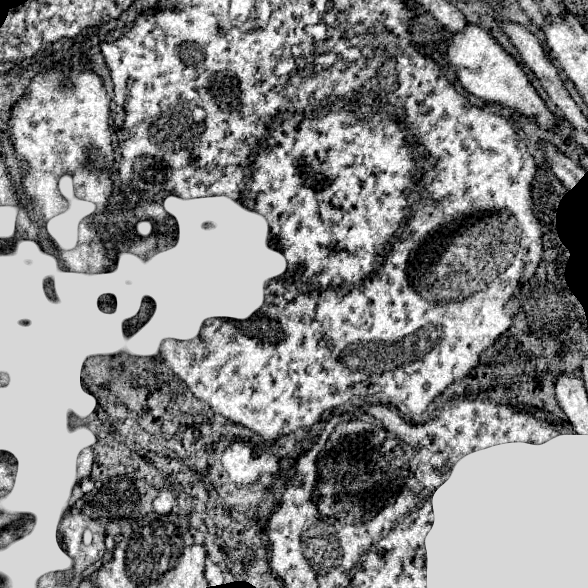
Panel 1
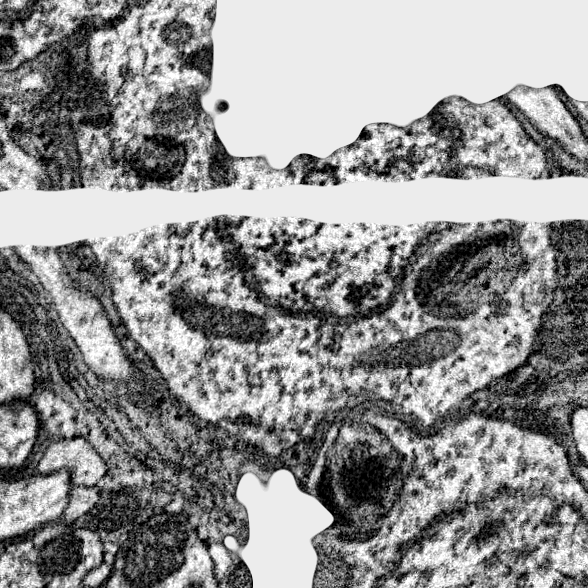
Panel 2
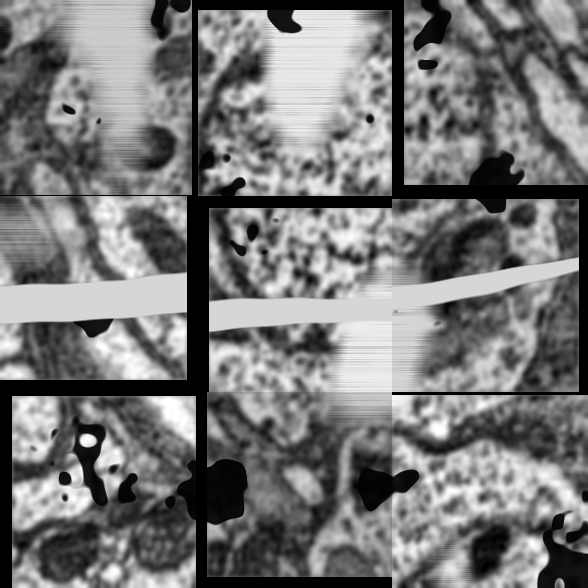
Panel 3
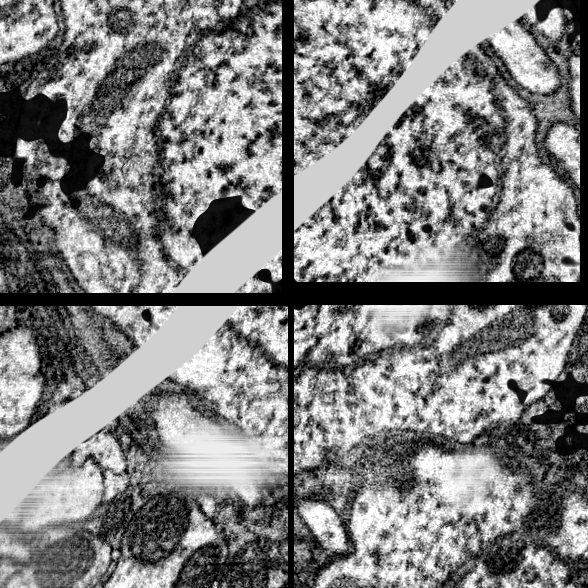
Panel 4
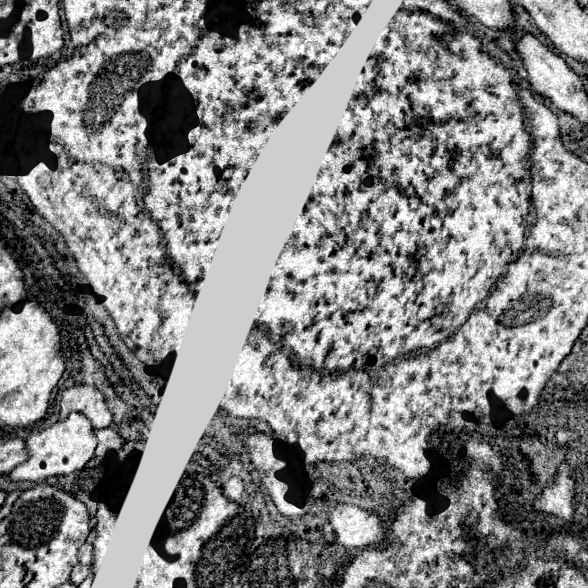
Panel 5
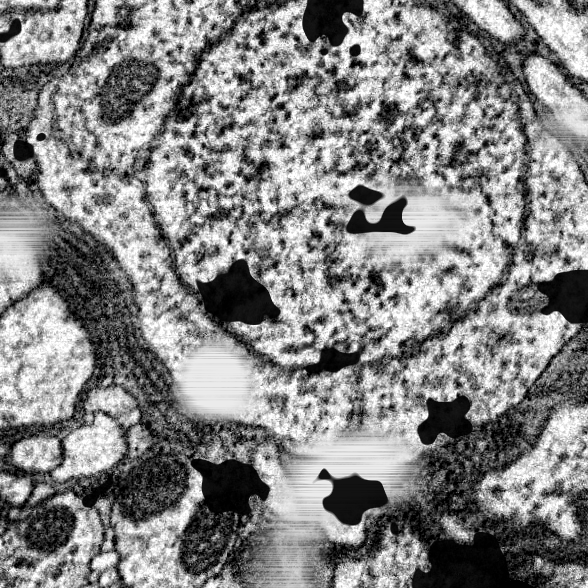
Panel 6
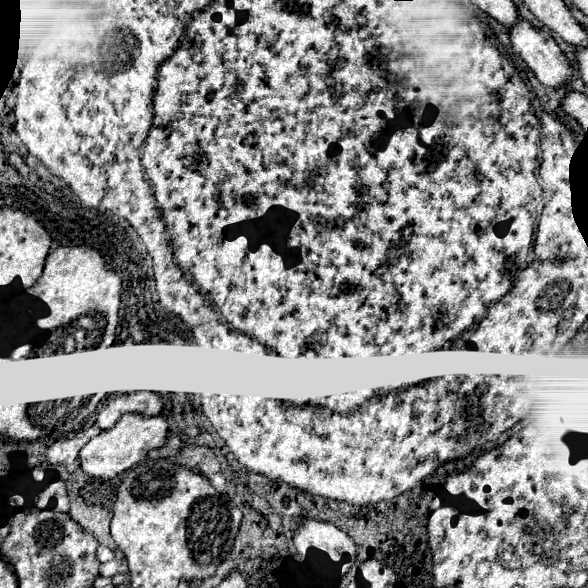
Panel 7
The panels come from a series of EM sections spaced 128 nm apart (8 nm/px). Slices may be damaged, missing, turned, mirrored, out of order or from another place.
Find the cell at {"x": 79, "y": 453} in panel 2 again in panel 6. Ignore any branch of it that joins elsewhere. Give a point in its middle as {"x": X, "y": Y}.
{"x": 115, "y": 401}

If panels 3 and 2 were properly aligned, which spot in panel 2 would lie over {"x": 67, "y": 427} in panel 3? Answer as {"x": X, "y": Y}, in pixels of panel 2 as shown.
{"x": 54, "y": 428}

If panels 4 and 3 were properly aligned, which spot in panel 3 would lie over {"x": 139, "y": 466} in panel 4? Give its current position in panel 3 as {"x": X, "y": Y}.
{"x": 148, "y": 455}

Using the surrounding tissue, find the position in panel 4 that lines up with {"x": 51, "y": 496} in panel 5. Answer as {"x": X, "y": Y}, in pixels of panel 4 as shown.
{"x": 78, "y": 534}

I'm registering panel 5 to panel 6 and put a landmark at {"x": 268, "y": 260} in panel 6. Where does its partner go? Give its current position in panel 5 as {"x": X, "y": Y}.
{"x": 299, "y": 276}

